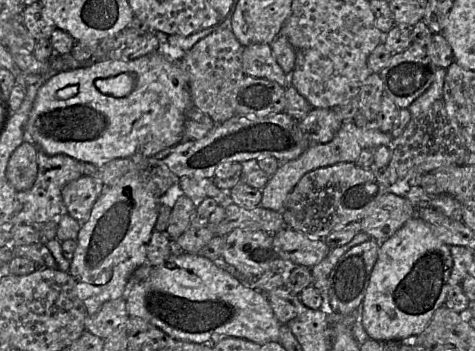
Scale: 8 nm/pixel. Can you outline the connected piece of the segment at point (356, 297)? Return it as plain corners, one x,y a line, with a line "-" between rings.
370,239
349,249
329,274
326,309
335,315
355,315
365,297
380,243

